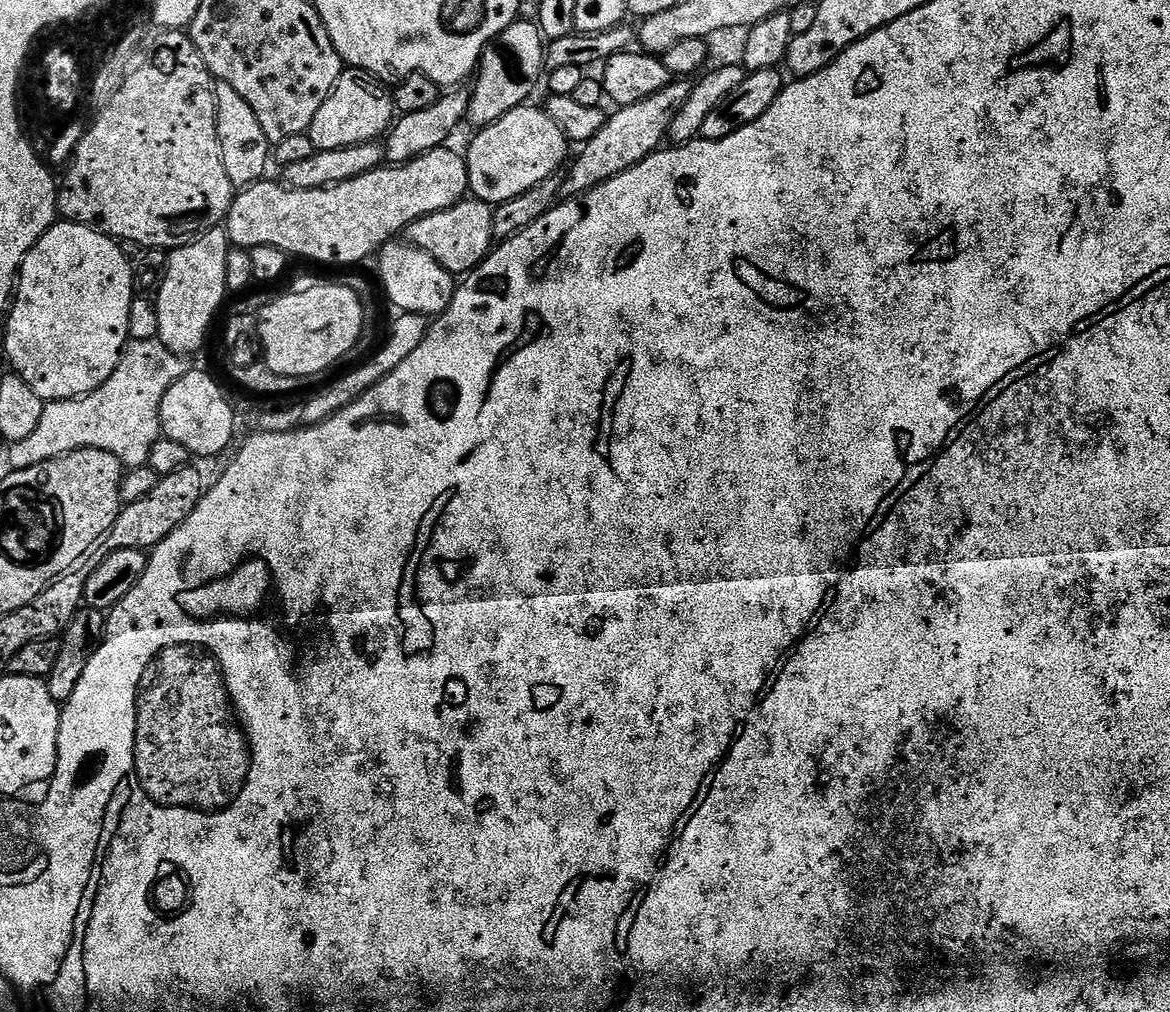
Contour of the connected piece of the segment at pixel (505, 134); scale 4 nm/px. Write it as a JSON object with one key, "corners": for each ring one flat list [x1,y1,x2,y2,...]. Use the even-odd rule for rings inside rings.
{"corners":[[532,107,510,110,510,114,498,118,498,122,475,133,476,137,466,151,468,186,475,199,493,206,505,204,507,200,526,194,526,190,538,186,543,180,549,180,561,171,560,167,565,167,569,159,568,137,543,107]]}

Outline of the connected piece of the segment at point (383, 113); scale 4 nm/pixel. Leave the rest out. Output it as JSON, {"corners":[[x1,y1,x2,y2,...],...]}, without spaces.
{"corners":[[346,70,342,73,326,102,322,102,318,114,314,114,314,122,310,122,308,127,307,134,310,142,314,142,316,151,338,150,379,141,394,123,394,105,389,89,384,87,381,81,365,78,359,71]]}

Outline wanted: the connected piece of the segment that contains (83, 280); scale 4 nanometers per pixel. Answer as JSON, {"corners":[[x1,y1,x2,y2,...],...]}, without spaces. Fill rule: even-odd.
{"corners":[[57,222,48,229,44,235,26,254,26,258,20,267,18,283,14,289,14,299,7,313,8,329,4,332,4,352,8,355,8,360,12,363,11,371,15,375,22,377,26,386,38,394,45,402,58,400,74,400,82,396,97,392,100,387,114,374,118,366,120,356,124,352,124,347,130,343,128,327,130,326,130,306,134,299,132,292,132,268,128,265,128,260,124,257,124,252,113,237,105,236,97,228,88,228,84,224,75,222]]}

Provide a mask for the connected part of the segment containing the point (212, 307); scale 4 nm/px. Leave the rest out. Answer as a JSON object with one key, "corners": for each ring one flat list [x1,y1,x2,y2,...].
{"corners":[[223,227,212,228,208,232,203,232,201,236,197,236,191,244,183,244,180,248,173,248,168,252,168,267,166,269,166,275,164,281,160,284,160,293,154,296,154,303,158,310,158,338,159,340,169,348,174,354,178,354,181,358,191,357,191,352,196,352,204,344,204,339,208,336,208,331,212,328,212,319,216,316,216,311,224,304,224,296,229,295,228,287,226,286,226,258,228,257,228,249,230,247,230,241,228,239,228,233]]}

